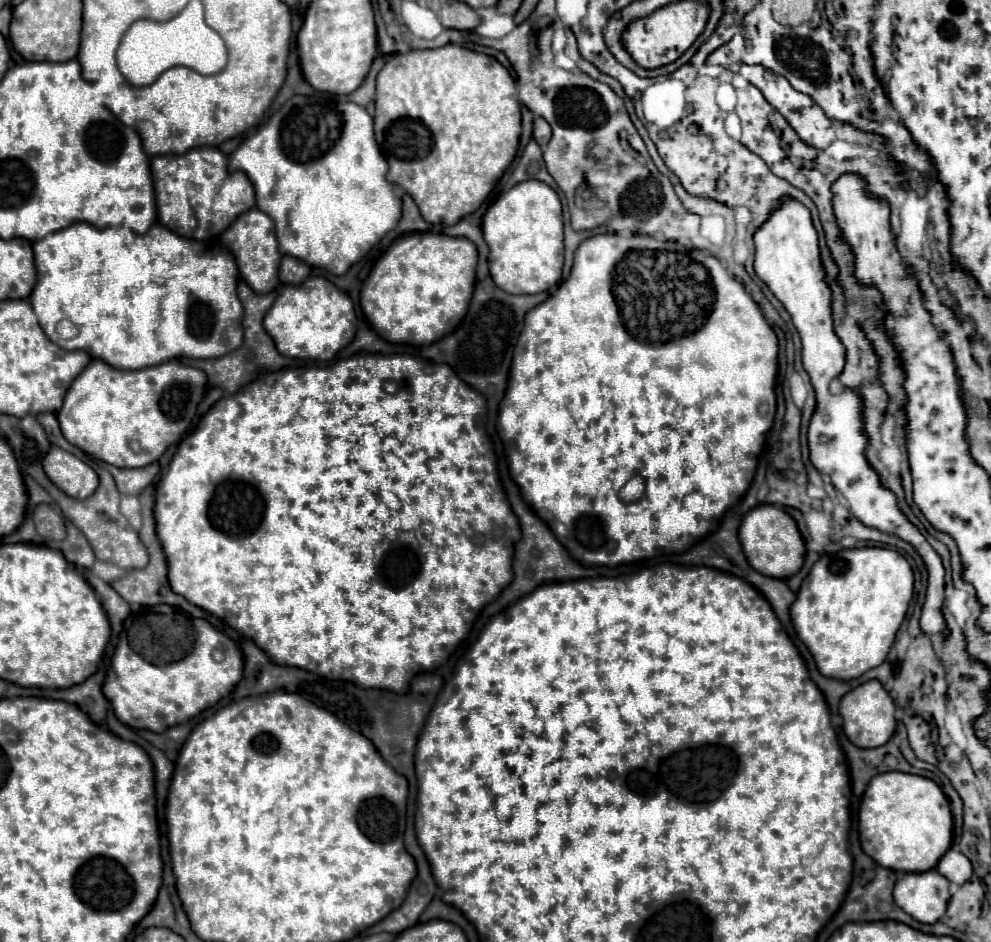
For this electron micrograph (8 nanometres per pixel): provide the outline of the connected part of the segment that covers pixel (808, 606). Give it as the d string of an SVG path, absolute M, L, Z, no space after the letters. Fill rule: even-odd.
M851 548L823 554L791 604L791 622L827 678L853 680L879 666L907 614L913 596L909 562L889 548Z

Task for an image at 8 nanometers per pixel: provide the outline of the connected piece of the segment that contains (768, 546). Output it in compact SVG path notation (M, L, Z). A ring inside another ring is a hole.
M759 504L753 510L749 510L741 520L739 540L749 564L765 576L787 580L793 574L797 574L799 568L803 566L803 560L805 560L803 536L799 534L795 520L777 506Z

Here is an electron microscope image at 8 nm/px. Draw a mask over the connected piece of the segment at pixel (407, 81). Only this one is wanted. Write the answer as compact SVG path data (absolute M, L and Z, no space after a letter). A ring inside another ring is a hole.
M447 44L435 50L411 50L407 54L393 54L387 56L385 66L379 72L377 78L377 90L375 90L375 140L389 164L389 182L403 188L413 202L417 204L421 216L425 222L429 224L441 224L441 226L453 226L457 224L463 216L473 214L483 200L487 198L487 194L493 190L493 186L497 184L497 180L503 176L505 168L513 162L515 154L517 154L517 146L519 146L519 134L521 134L521 106L517 100L517 88L515 82L511 78L511 74L491 56L487 54L479 54L473 50L467 50L463 46L457 44Z

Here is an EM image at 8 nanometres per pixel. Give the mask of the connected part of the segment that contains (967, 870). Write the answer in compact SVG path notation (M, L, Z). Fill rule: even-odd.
M953 848L945 852L945 856L939 860L935 870L941 872L941 876L945 876L953 884L965 884L965 880L969 880L969 876L973 874L973 866L969 858Z

